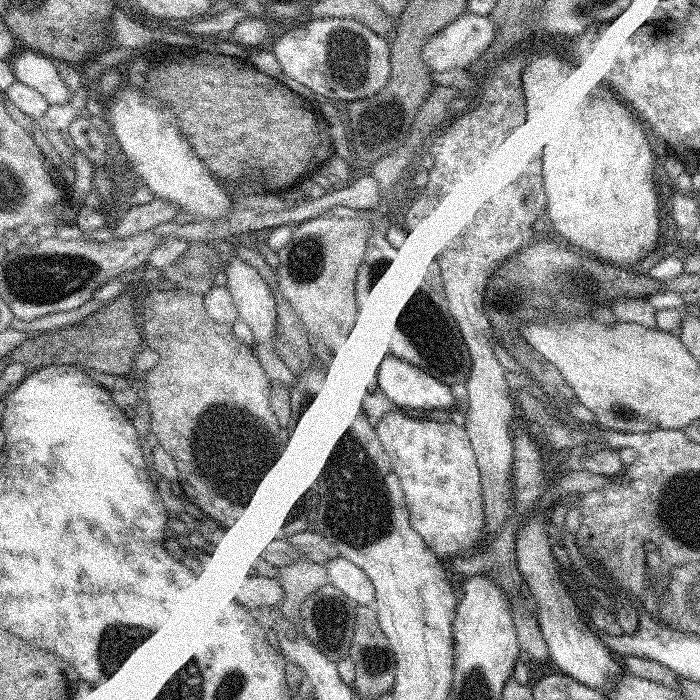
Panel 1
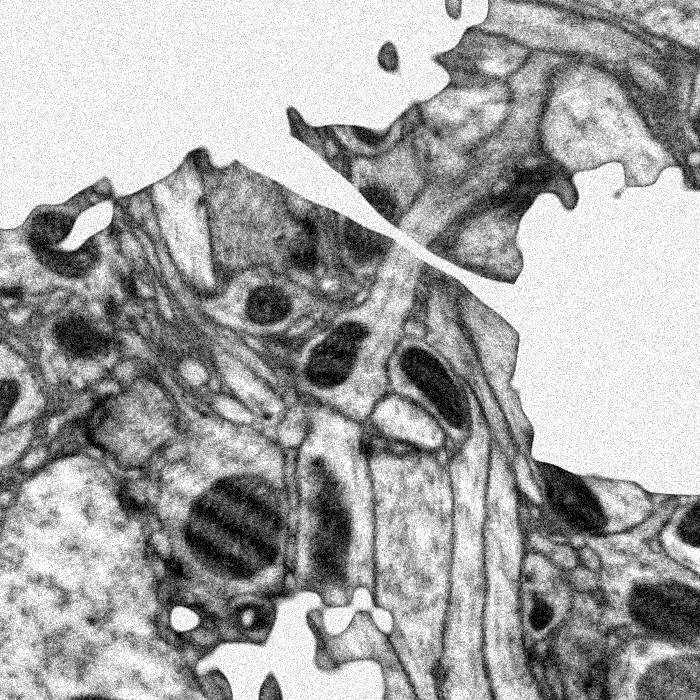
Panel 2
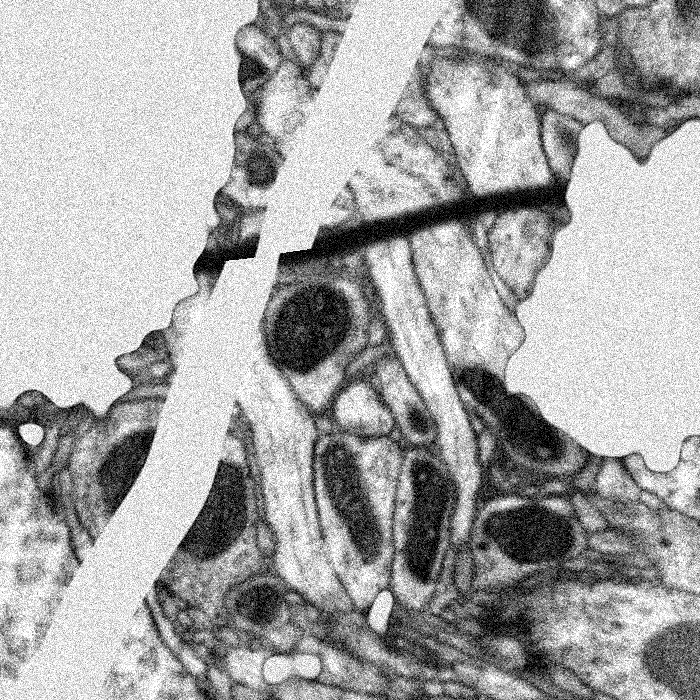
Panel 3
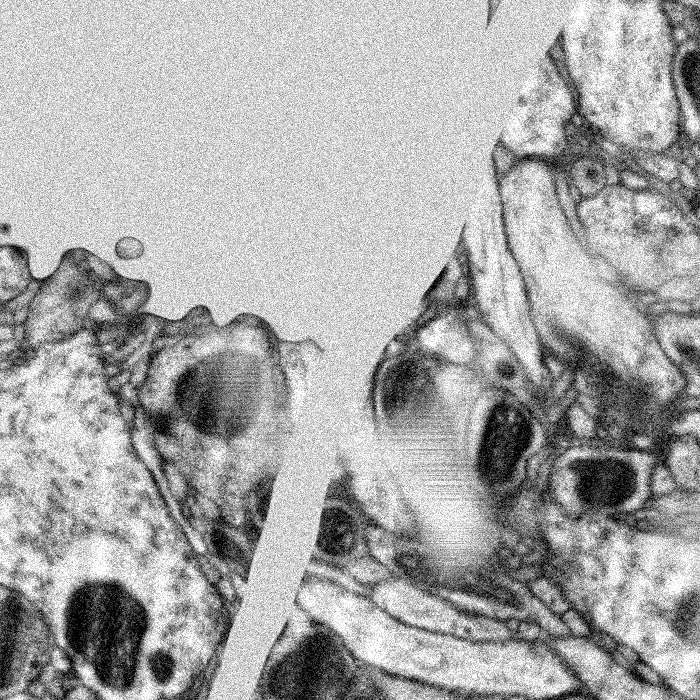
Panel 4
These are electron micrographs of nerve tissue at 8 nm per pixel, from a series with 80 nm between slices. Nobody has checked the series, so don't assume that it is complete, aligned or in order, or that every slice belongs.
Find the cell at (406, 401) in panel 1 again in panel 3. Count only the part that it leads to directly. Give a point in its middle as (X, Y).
(356, 408)

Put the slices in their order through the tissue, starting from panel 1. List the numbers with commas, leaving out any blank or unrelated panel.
1, 2, 3, 4

